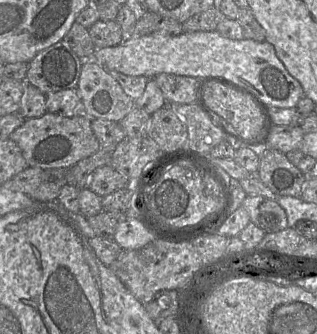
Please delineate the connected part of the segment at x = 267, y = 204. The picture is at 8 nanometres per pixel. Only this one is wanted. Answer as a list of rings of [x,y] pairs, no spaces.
[[[246,195],[241,206],[247,211],[250,222],[265,233],[281,231],[288,227],[285,210],[272,199]]]

